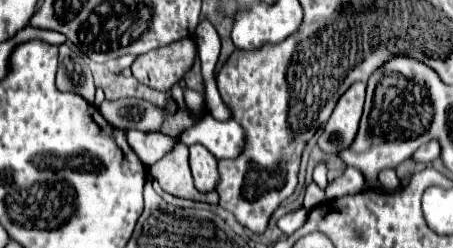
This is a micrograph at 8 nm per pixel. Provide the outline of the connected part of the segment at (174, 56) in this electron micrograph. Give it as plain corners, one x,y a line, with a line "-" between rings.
192,39
170,43
168,47
140,55
132,65
132,75
158,91
170,91
196,61
196,45

